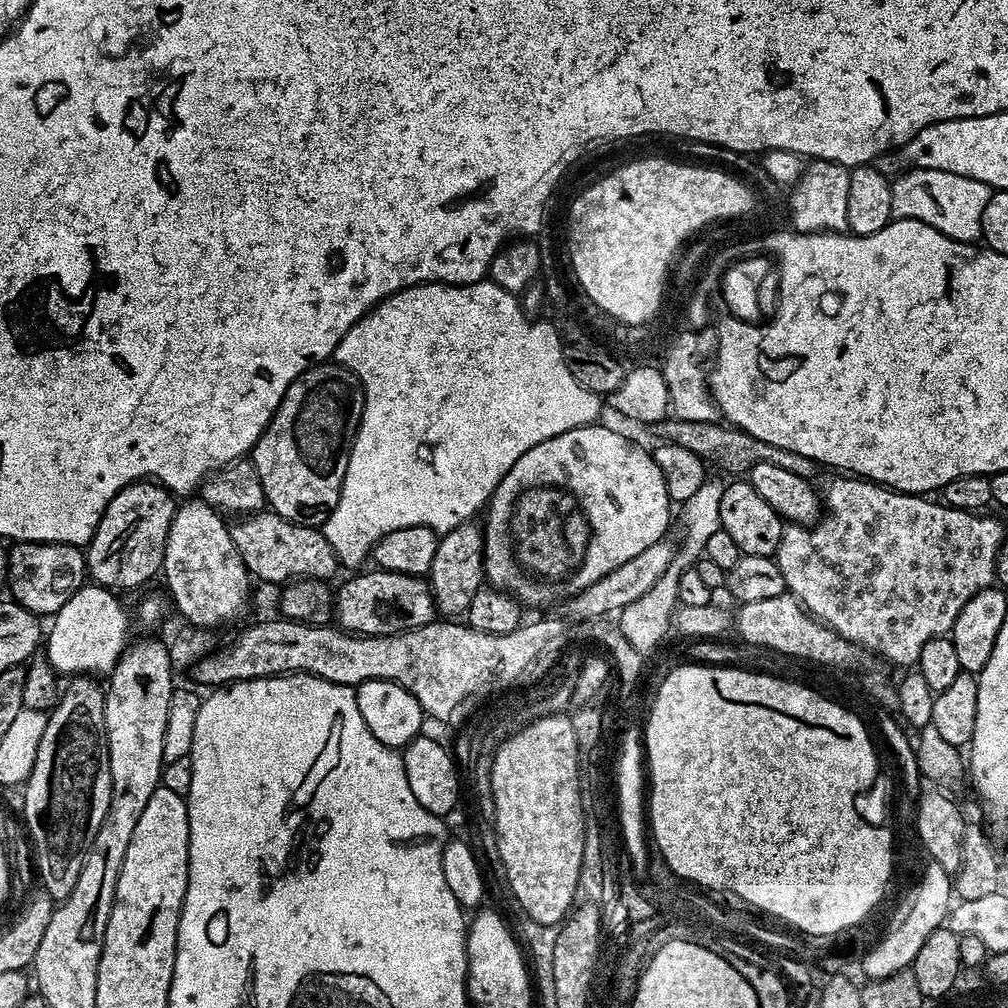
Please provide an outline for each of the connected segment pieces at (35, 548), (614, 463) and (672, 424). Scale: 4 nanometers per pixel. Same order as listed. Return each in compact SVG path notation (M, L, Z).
M16 542L8 548L8 581L11 599L38 618L55 616L86 583L86 556L74 544L25 544Z
M597 422L566 430L558 438L538 442L534 450L526 450L510 466L510 474L498 482L486 505L488 518L483 521L482 531L487 583L515 596L527 607L528 604L532 608L559 605L610 574L610 570L618 570L622 562L630 562L630 558L642 554L646 546L665 539L668 519L674 516L666 478L658 470L655 455L640 447L639 443L628 441Z
M673 416L665 417L658 423L649 425L648 432L656 437L657 441L685 446L686 450L697 453L705 463L711 462L722 470L729 470L730 475L740 476L746 474L755 465L766 461L771 465L778 465L782 470L798 474L806 481L813 481L822 466L816 460L807 458L804 454L796 454L794 451L782 450L761 439L748 435L740 428L719 421L712 422L686 422Z

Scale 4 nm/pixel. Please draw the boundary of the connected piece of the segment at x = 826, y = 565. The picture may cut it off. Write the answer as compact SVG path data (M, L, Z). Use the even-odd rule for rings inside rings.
M840 474L837 477L837 480L829 482L828 489L823 489L822 504L826 511L815 524L808 527L789 523L785 527L782 542L778 542L778 550L774 557L777 566L782 570L784 587L809 614L833 628L838 634L842 634L842 638L846 638L851 644L857 644L865 653L877 652L882 659L889 660L892 664L915 665L922 654L922 646L926 646L930 638L949 635L958 614L962 612L962 606L966 606L966 602L970 602L970 598L974 598L974 594L978 594L983 588L993 587L996 580L996 559L1000 547L1006 542L1005 525L995 515L984 516L988 514L958 510L943 502L935 504L932 501L935 499L910 492L894 492L891 488L885 488L883 484L874 484L871 480L857 478L851 474Z

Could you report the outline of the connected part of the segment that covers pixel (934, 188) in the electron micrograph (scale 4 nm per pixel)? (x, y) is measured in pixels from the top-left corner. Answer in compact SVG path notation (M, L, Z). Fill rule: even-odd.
M910 168L891 181L890 206L898 220L917 220L934 226L942 234L963 244L979 241L982 237L982 210L990 202L993 189L978 178L962 178L962 174L950 174L946 170L922 170Z

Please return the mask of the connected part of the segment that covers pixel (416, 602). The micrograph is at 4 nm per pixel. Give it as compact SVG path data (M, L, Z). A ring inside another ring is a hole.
M383 570L371 571L349 575L352 577L341 586L340 592L338 588L335 593L334 620L345 632L354 632L358 636L389 636L426 626L437 619L432 585L425 577Z

